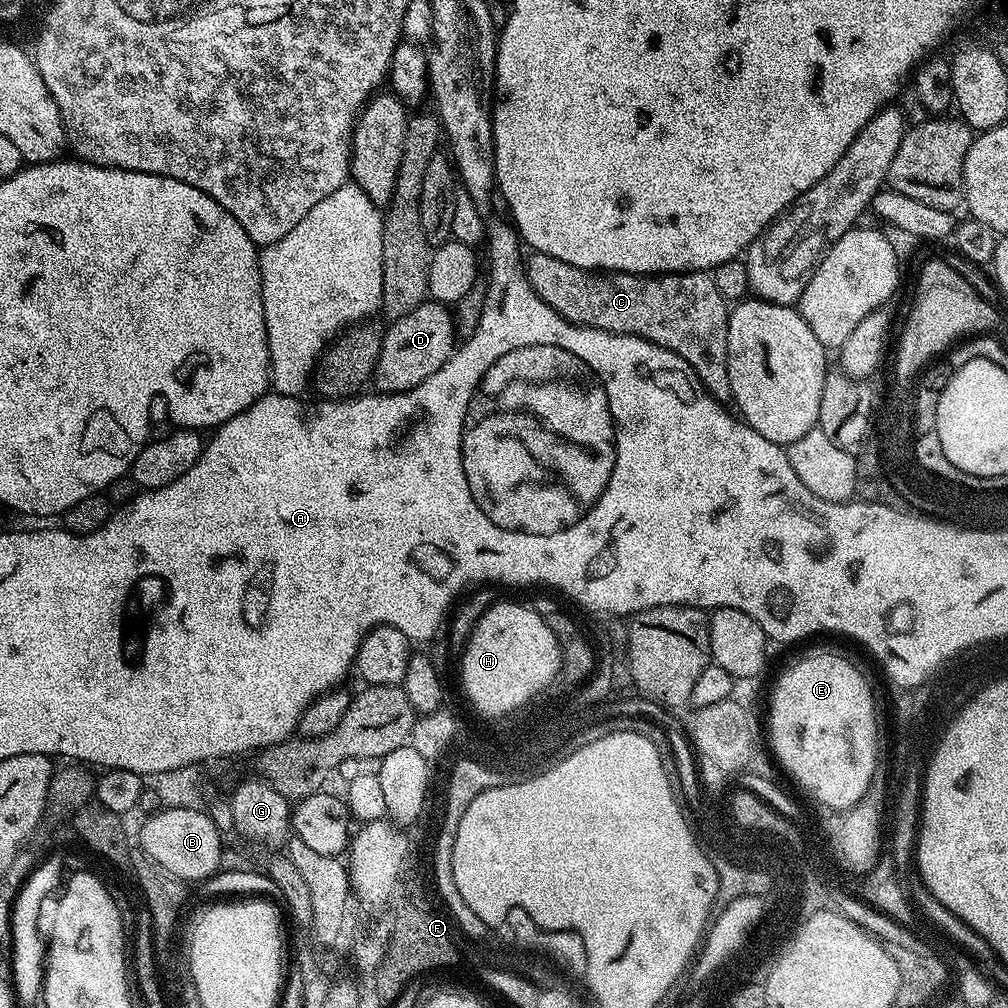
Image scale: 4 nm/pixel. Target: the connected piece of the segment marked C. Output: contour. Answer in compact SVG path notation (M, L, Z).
M533 251L531 255L532 257L529 260L527 257L526 260L526 271L530 286L553 310L558 314L562 314L562 318L566 318L571 324L581 324L587 328L597 328L598 330L606 330L614 334L626 334L627 336L646 338L650 342L654 342L658 346L662 346L666 350L678 354L678 358L686 361L696 371L700 381L704 383L704 391L708 395L716 397L721 402L727 401L731 397L730 374L728 373L728 314L730 304L729 301L722 298L722 294L718 294L718 286L714 286L714 278L708 272L666 272L650 276L636 276L632 272L606 272L603 270L589 270L579 268L578 266L570 266L570 262L562 262L558 258L550 258L550 254L542 254L537 251Z

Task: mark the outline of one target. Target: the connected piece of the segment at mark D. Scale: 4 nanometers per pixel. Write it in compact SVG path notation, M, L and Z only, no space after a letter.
M435 302L419 304L410 310L410 314L391 321L387 326L389 328L382 332L380 360L376 364L374 380L375 391L380 394L408 392L426 382L434 370L441 368L451 358L458 340L453 313L445 305Z

